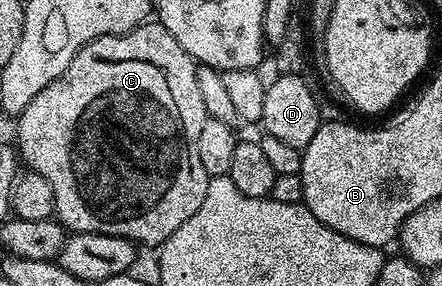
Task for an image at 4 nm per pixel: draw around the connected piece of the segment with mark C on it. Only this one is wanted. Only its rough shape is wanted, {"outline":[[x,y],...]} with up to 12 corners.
{"outline":[[157,21],[17,117],[68,232],[155,249],[205,201]]}

